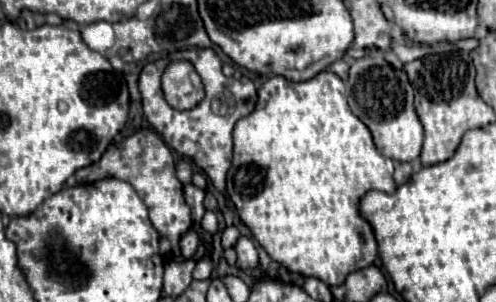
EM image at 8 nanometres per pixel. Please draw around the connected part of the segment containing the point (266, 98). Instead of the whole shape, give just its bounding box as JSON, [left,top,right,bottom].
[227,70,395,286]

